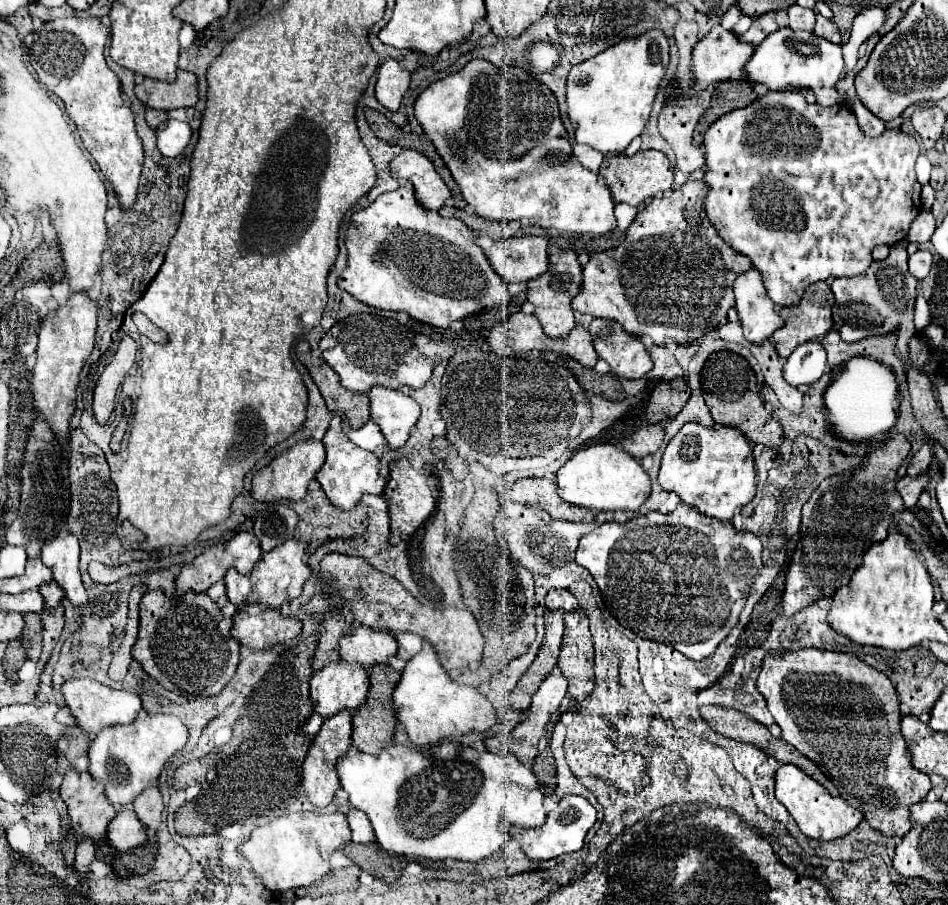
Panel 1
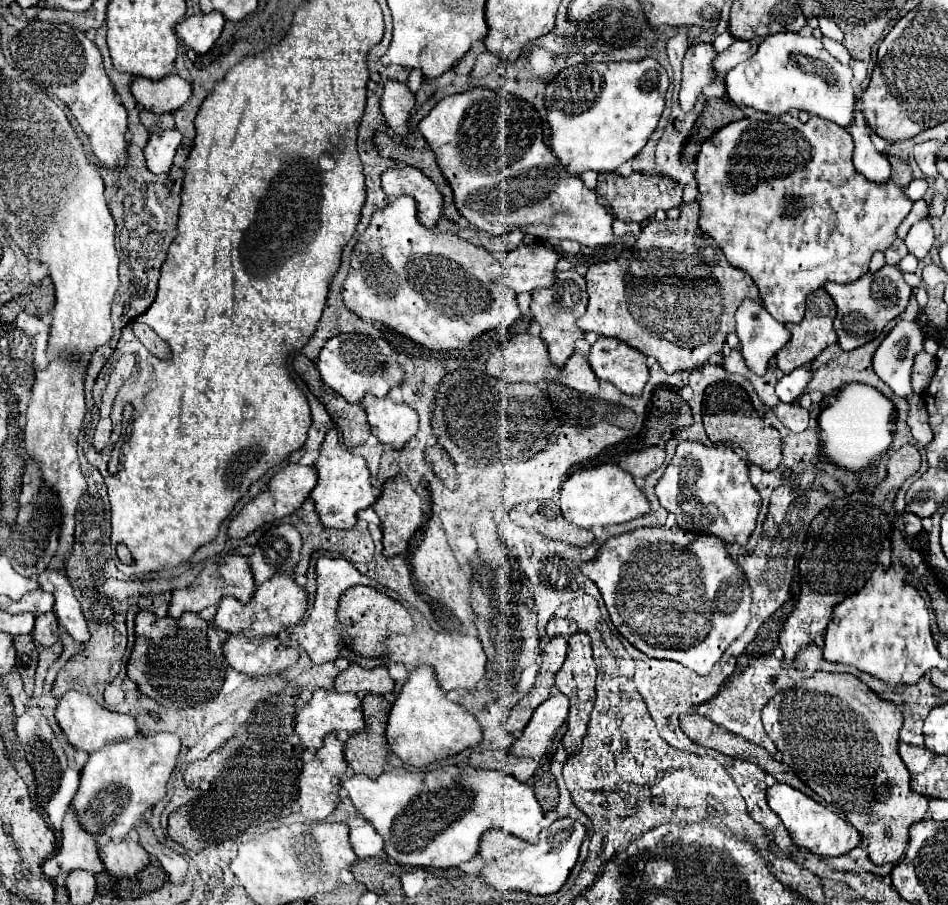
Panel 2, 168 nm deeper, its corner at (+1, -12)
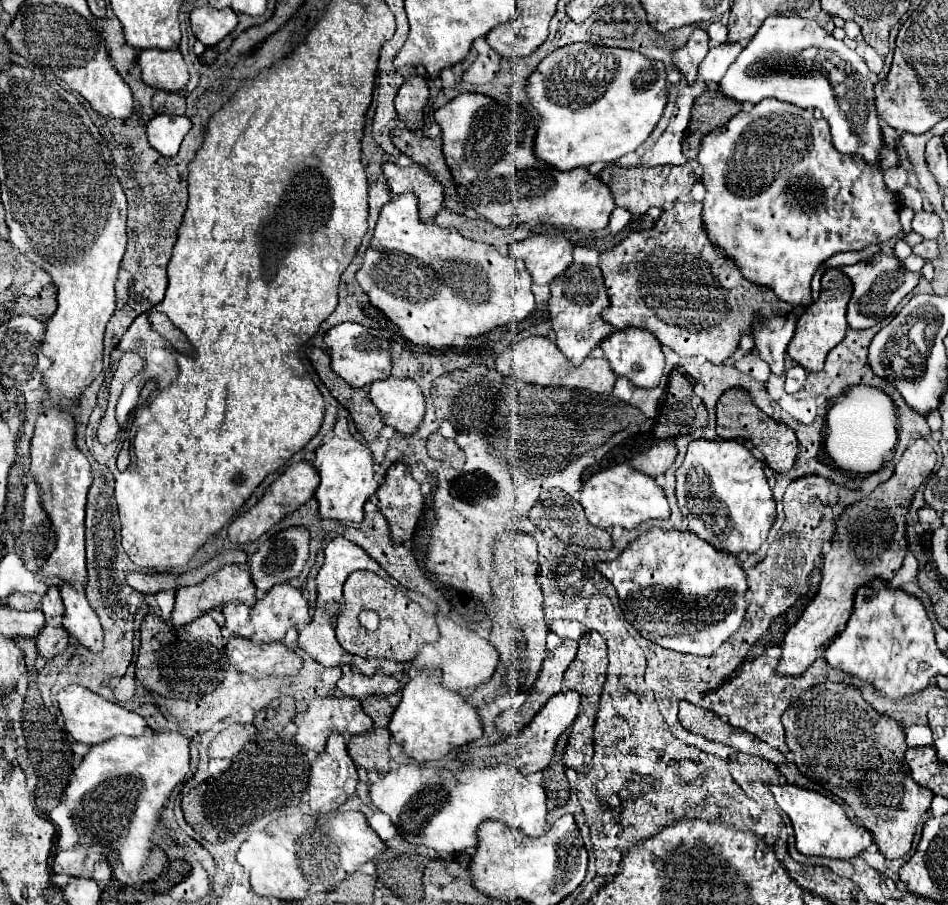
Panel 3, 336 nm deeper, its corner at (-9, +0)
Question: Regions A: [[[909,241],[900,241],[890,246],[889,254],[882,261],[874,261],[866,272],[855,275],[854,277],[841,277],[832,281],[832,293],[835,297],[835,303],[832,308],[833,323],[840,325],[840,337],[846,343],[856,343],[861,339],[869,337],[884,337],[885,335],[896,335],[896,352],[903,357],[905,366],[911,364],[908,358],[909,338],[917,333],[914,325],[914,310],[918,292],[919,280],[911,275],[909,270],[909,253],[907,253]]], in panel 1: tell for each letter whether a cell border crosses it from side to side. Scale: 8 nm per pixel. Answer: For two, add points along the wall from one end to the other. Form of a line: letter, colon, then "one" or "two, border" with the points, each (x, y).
A: one

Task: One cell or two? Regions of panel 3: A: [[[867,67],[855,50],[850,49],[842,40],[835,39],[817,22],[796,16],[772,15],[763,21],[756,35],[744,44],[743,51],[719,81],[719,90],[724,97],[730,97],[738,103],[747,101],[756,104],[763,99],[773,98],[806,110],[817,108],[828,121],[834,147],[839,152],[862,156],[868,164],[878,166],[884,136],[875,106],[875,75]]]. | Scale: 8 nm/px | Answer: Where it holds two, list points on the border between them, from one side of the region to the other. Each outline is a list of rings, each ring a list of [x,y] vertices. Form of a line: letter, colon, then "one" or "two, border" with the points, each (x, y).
A: one

